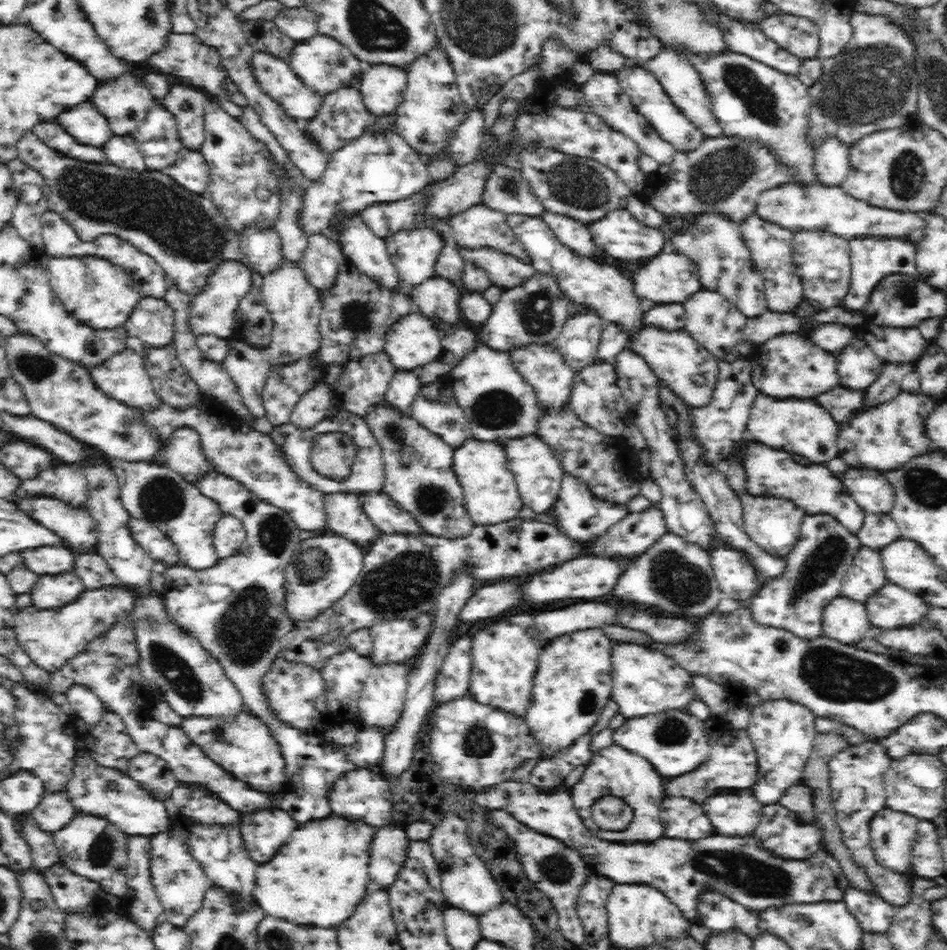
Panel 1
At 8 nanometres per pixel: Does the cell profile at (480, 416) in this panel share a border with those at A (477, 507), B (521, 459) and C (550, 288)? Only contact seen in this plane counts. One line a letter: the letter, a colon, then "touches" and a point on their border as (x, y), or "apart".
A: touches (488, 440)
B: touches (519, 436)
C: touches (493, 348)

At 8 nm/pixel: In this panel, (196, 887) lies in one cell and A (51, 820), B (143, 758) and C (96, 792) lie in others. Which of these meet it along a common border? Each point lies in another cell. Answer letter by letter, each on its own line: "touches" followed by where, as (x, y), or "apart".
A: apart
B: apart
C: touches (161, 832)

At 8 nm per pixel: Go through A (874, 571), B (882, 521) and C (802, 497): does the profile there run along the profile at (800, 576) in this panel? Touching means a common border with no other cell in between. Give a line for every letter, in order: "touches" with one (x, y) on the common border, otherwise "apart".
A: touches (847, 570)
B: touches (859, 540)
C: touches (836, 519)

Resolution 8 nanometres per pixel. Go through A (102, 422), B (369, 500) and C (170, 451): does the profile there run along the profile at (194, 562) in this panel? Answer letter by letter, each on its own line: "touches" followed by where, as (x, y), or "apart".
A: touches (129, 460)
B: apart
C: touches (179, 474)

